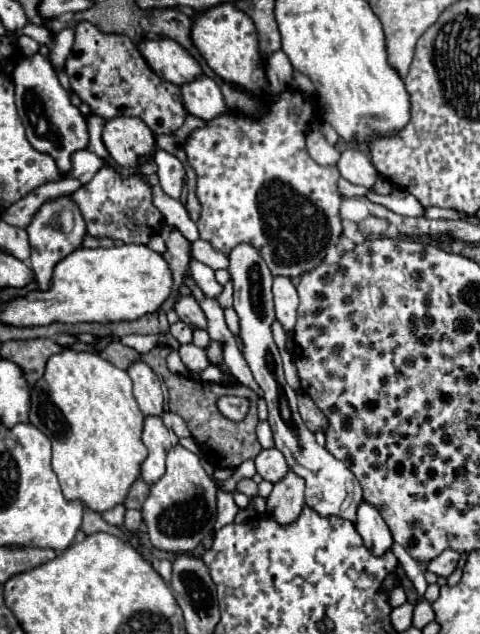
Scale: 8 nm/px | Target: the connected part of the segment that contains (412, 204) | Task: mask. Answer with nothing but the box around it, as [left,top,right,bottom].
[367,190,425,216]

